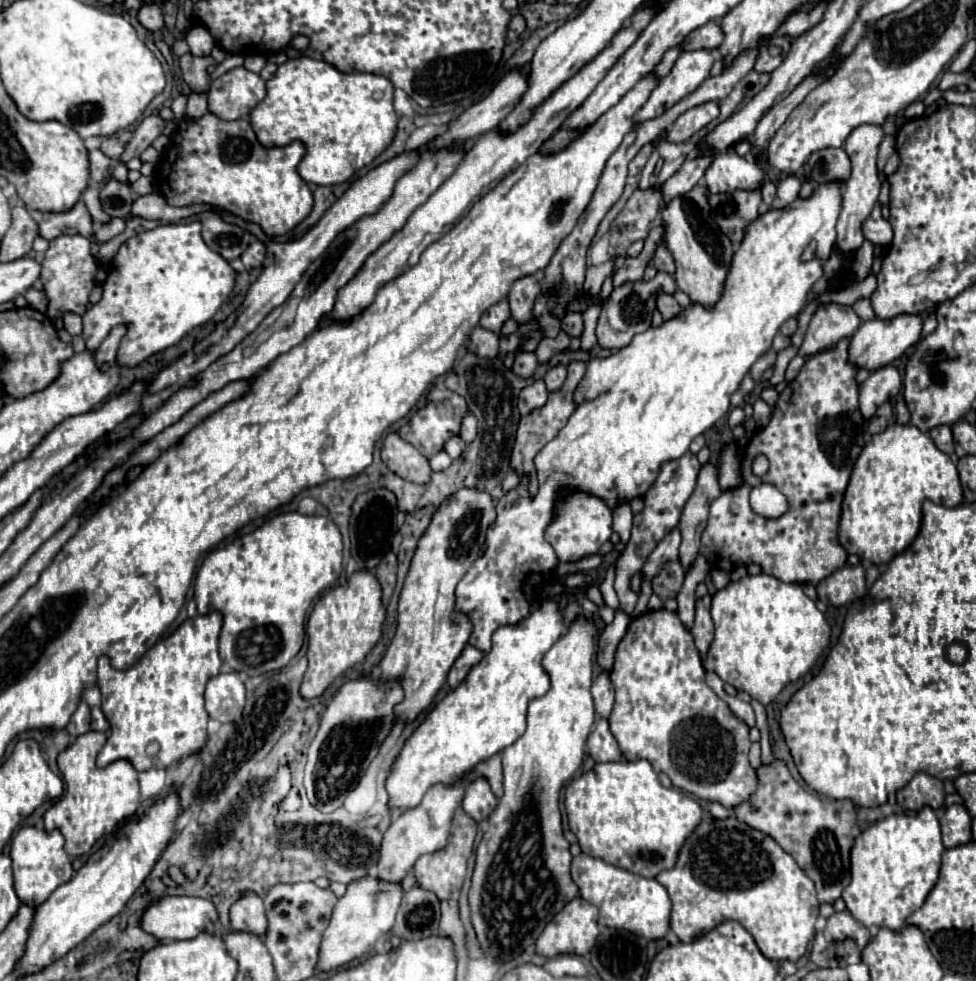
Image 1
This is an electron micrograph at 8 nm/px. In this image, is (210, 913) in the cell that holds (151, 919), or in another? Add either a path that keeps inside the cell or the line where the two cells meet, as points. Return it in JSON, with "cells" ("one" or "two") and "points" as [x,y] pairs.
{"cells":"one","points":[[182,916]]}

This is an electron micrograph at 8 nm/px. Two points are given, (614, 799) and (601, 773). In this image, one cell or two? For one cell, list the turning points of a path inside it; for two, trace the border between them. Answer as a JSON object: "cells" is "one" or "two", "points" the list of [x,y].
{"cells":"one","points":[[607,799]]}

